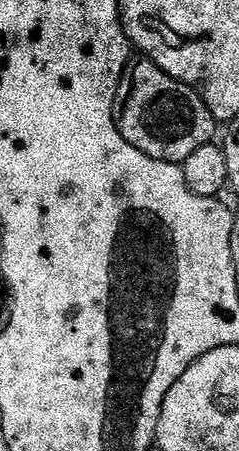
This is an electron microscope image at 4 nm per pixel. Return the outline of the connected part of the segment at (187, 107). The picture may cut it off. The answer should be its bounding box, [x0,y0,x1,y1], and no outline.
[116,56,216,163]

